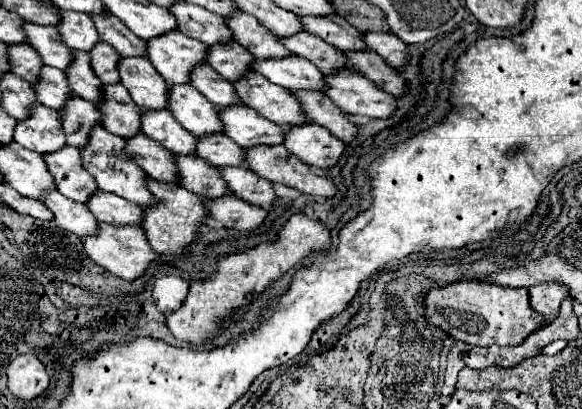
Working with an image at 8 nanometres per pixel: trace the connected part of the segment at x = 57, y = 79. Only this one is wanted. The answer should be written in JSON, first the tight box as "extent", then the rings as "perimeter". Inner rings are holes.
{"extent":[32,67,74,109],"perimeter":[[[42,67],[42,73],[40,73],[40,79],[38,83],[32,85],[36,95],[38,95],[38,101],[42,105],[48,105],[50,109],[64,109],[66,107],[66,101],[74,95],[72,89],[68,87],[68,77],[64,71],[60,69],[54,69],[54,67]]]}

